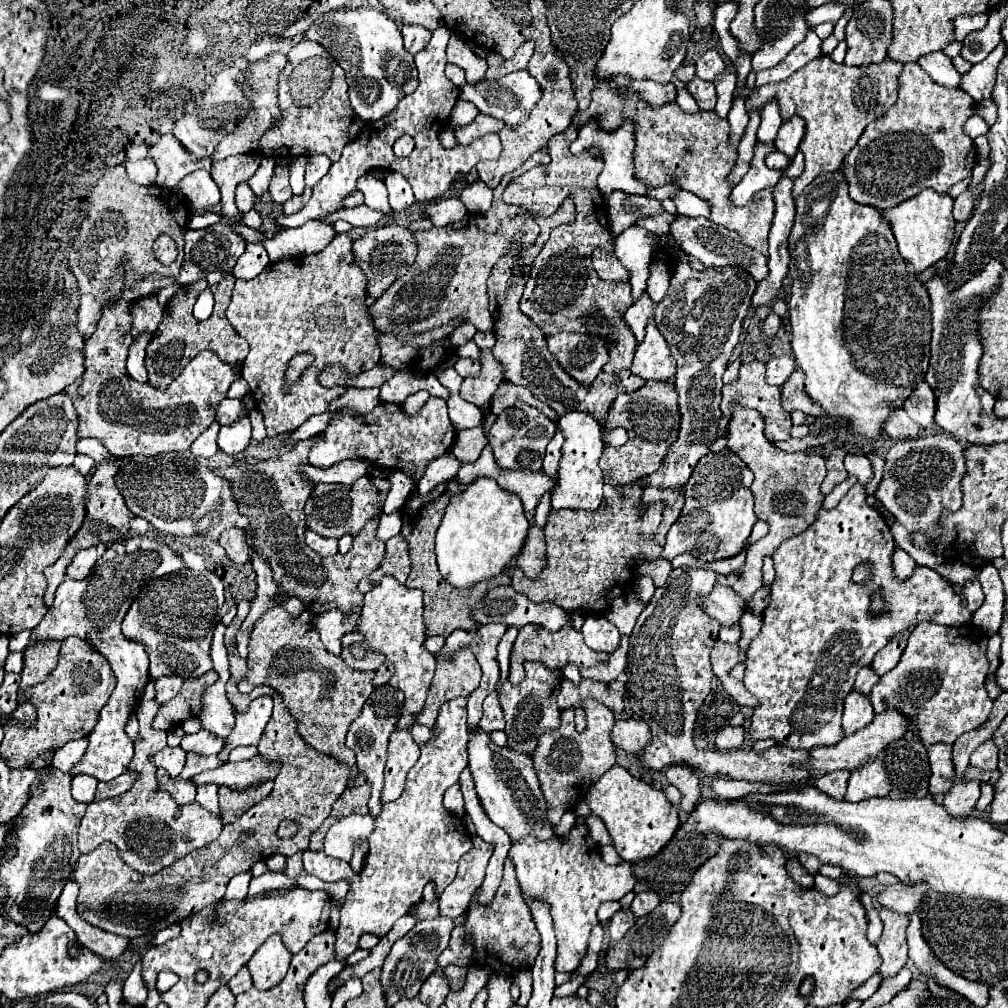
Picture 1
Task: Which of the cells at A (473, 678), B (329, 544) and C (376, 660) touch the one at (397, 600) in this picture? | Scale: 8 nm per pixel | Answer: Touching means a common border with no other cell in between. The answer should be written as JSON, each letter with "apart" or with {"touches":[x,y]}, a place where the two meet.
{"A":{"touches":[429,686]},"B":"apart","C":{"touches":[366,652]}}

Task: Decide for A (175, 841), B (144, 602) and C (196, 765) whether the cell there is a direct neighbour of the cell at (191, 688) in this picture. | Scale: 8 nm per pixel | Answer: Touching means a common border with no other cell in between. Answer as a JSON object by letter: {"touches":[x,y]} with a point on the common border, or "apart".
{"A":{"touches":[152,720]},"B":{"touches":[199,675]},"C":"apart"}

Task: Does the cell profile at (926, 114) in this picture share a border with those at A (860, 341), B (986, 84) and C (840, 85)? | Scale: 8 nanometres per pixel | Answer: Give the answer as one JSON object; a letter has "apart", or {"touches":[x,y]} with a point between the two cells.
{"A":{"touches":[852,198]},"B":{"touches":[968,94]},"C":{"touches":[875,119]}}

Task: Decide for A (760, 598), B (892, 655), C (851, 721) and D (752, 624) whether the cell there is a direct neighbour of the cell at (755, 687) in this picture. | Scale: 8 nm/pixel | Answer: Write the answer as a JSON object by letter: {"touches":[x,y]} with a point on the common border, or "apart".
{"A":{"touches":[768,602]},"B":{"touches":[885,645]},"C":{"touches":[843,711]},"D":{"touches":[756,634]}}

